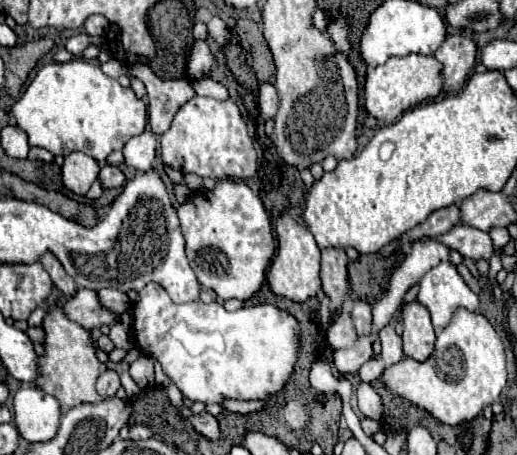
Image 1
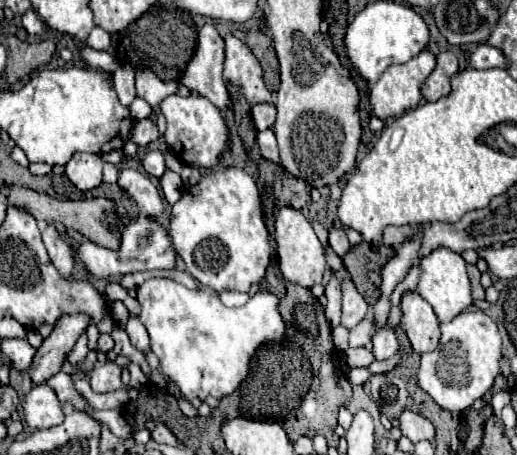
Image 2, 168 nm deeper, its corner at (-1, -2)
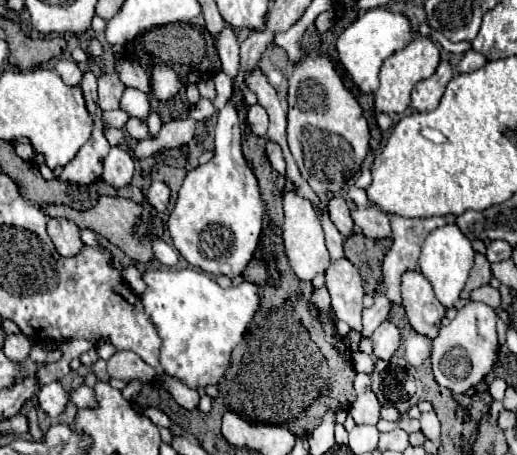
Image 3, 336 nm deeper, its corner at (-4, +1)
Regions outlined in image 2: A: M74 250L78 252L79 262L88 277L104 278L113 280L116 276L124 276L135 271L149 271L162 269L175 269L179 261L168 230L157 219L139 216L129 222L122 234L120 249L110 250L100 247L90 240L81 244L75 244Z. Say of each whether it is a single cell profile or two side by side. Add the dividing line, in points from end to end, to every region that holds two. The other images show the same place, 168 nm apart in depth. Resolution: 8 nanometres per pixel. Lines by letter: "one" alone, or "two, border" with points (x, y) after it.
A: one

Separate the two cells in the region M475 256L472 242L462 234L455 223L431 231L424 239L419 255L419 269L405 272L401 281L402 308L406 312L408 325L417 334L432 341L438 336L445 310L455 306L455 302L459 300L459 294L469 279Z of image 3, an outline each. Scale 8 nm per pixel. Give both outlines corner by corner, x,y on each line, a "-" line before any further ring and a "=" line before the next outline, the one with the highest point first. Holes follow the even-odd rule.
454,223
446,224
428,234
420,250
418,266
425,279
431,283
432,290
444,308
452,308
469,279
471,267
474,264
476,252
473,251
472,242
462,234
=
420,269
402,274
401,294
408,325
417,334
433,341
442,327
441,320
446,314
446,308
437,300
431,283
425,279

